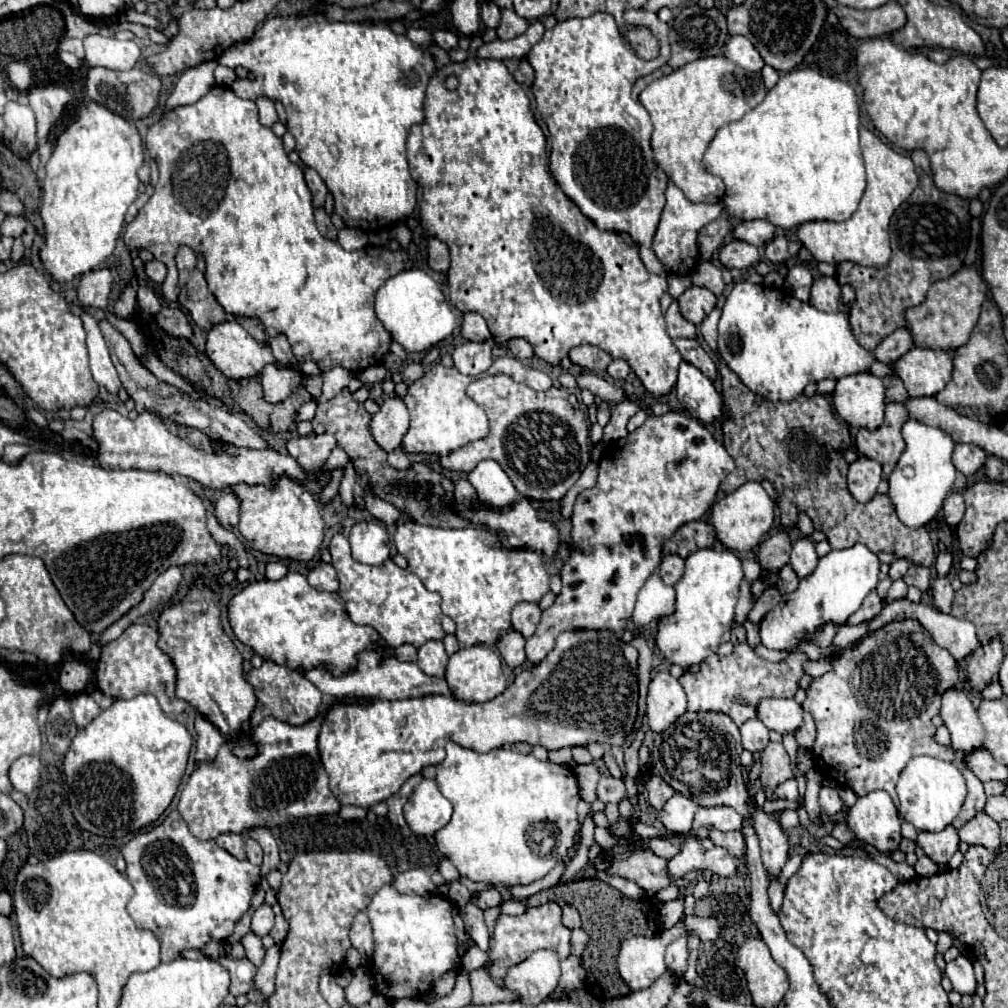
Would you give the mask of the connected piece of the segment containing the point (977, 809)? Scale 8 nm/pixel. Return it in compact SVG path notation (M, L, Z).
M963 767L961 773L963 773L965 783L967 783L967 797L965 797L965 803L963 803L961 811L959 811L959 815L953 819L953 825L957 829L961 825L965 825L971 817L975 817L977 813L981 813L983 807L985 807L985 801L987 801L987 795L983 791L983 783L967 767Z

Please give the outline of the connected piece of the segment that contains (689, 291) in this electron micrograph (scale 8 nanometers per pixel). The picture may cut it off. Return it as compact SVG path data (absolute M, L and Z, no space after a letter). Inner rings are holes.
M695 285L687 287L685 293L677 299L679 309L681 309L681 315L683 315L687 321L695 323L695 325L701 325L701 321L703 321L703 319L711 313L711 309L715 307L715 301L717 301L717 297L715 297L709 289L705 289L705 287L695 287Z

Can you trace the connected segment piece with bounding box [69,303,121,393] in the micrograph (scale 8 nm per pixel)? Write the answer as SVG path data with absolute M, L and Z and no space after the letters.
M71 303L69 305L69 311L77 317L81 317L83 321L83 327L87 331L87 349L89 349L89 367L91 367L91 375L93 379L105 387L109 393L117 393L119 387L121 387L121 381L119 381L119 375L111 363L111 355L109 355L109 349L105 345L105 339L99 331L99 325L97 321L93 319L91 313L87 313L85 309L81 309L79 305Z

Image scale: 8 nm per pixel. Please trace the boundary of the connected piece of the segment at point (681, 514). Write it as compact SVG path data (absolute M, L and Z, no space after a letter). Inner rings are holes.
M671 411L671 413L665 413L665 415L653 415L653 413L649 413L647 421L645 421L639 429L635 429L635 431L629 433L627 437L623 437L623 439L607 445L607 449L605 449L605 453L603 453L603 457L601 457L601 461L599 461L599 475L597 475L595 487L583 489L583 491L577 495L577 499L575 499L573 517L571 517L571 521L573 521L571 547L573 547L573 549L569 551L569 555L567 555L567 559L565 559L565 563L563 563L563 567L561 567L561 583L563 583L563 587L561 587L561 593L555 597L555 603L541 613L541 623L539 623L537 631L527 639L527 643L525 643L525 655L527 655L527 659L529 659L533 665L539 665L539 663L547 657L547 653L553 651L555 641L557 641L557 637L559 637L563 631L581 631L581 629L593 629L593 631L601 631L601 629L603 629L603 631L623 631L623 629L627 627L629 619L631 619L633 605L635 605L635 599L637 599L639 589L643 587L643 583L647 581L647 577L649 577L649 575L657 569L657 565L661 563L661 557L663 557L663 541L667 541L681 525L705 517L705 513L707 513L708 510L713 507L713 503L715 503L715 497L717 497L717 491L719 491L721 481L723 481L733 469L735 469L733 457L725 451L725 447L723 447L721 443L717 443L717 441L713 439L711 431L709 431L701 421L697 421L697 419L693 419L693 417L687 417L687 415L683 415L683 413L673 413L673 411Z

